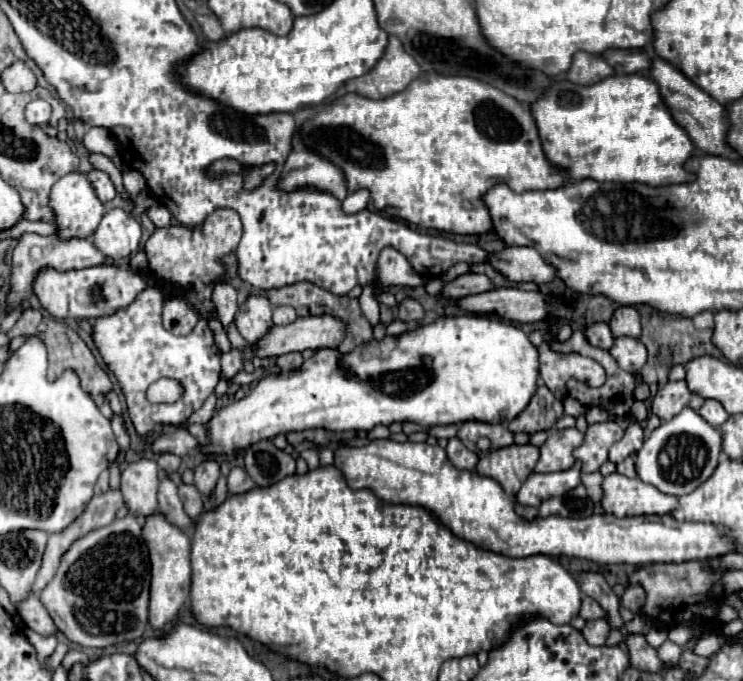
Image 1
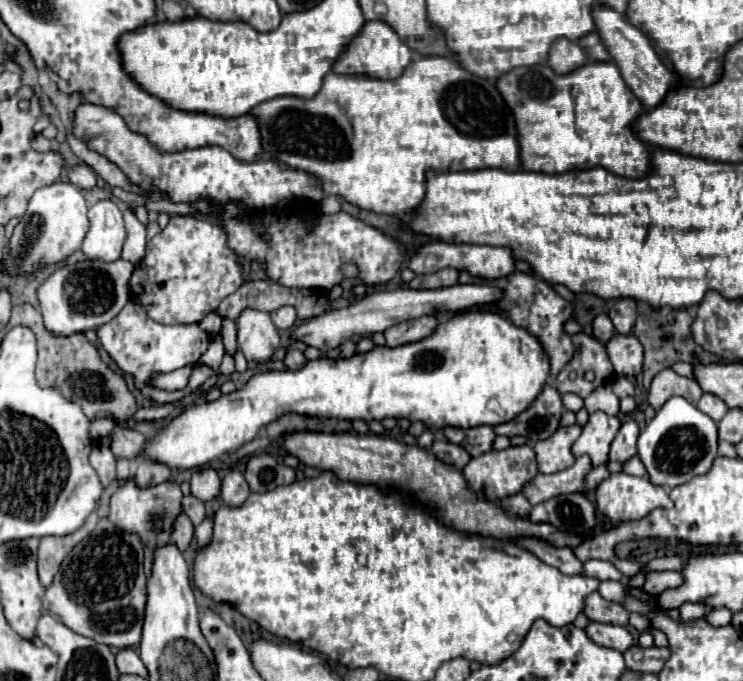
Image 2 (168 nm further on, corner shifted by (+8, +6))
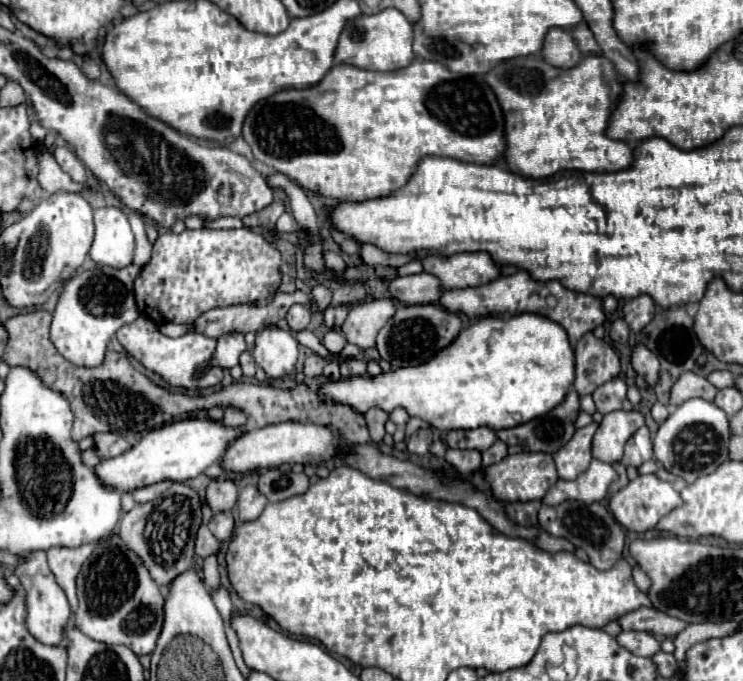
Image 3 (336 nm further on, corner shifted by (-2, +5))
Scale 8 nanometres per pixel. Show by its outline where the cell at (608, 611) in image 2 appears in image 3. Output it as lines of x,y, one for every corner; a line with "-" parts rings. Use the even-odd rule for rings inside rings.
639,607
635,611
625,613
623,617
617,619
623,631
649,631
655,635
663,635
663,637
675,637
677,633
681,633
687,623
675,617
667,617
661,611
651,611
651,607

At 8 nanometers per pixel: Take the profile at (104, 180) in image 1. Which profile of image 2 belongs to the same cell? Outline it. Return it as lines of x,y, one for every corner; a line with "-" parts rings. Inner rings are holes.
77,164
77,166
71,166
67,170
67,176
69,176
69,182
83,188
83,190
93,190
97,186
97,176
95,172
87,166
87,164

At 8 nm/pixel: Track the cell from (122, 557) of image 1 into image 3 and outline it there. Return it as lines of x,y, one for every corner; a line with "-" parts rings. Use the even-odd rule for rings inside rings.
119,535
101,539
83,563
77,575
77,599
79,605
71,619
87,637
107,645
125,645
135,655
149,655
155,649
163,625
163,595
143,561
127,549

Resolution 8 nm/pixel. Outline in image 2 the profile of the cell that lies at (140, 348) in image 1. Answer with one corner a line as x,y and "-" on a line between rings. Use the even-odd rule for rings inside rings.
127,302
127,306
107,324
103,324
99,330
97,330
97,336
99,336
99,342
101,346
109,352
109,356
117,362
117,366
123,370
123,372
129,372
135,376
135,384
137,388
157,400
157,402
175,402
175,400
181,400
183,396
191,394
193,390
197,390
207,378
213,376
213,370
209,366
199,366
191,378
189,378
189,384
187,388
183,390
177,390
177,392
165,392
165,390
159,390
151,384
151,376
157,374
157,372
173,372
181,366
187,366
187,364
193,364
199,360
199,356
207,350
209,346
209,334
203,332
199,328
199,324
187,324
187,326
165,326
165,324
157,324
155,320
151,320
145,312
145,308
137,302

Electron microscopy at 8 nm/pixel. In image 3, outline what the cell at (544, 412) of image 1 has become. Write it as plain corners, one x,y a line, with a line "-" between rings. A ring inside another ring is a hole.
569,389
565,399
549,413
511,427
497,431
497,437
507,445
521,445
525,451
555,453
561,449
575,433
575,419
579,413
579,395

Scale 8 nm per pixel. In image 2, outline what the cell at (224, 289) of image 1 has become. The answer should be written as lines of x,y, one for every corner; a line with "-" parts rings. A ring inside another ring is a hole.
227,318
223,320
221,336
223,336
223,344
225,344
227,354
235,356
235,352
237,352
237,326
233,320
227,320

